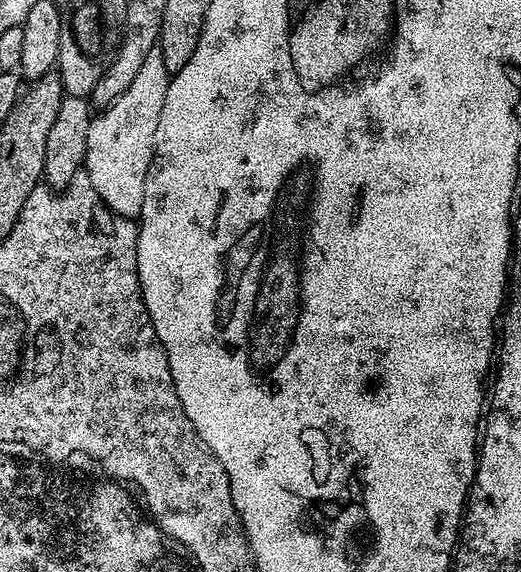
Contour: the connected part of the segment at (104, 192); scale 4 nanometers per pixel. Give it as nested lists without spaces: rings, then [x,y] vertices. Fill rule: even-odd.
[[[157,46],[150,50],[150,54],[146,54],[137,76],[134,77],[134,82],[126,86],[126,90],[109,108],[93,115],[90,134],[86,134],[86,146],[88,147],[84,159],[86,180],[92,185],[98,198],[102,198],[104,205],[117,216],[136,218],[142,210],[142,202],[146,194],[146,178],[152,165],[152,155],[156,145],[158,118],[162,114],[162,102],[166,102],[169,79],[170,73],[166,70],[166,62],[162,62],[162,50]]]

